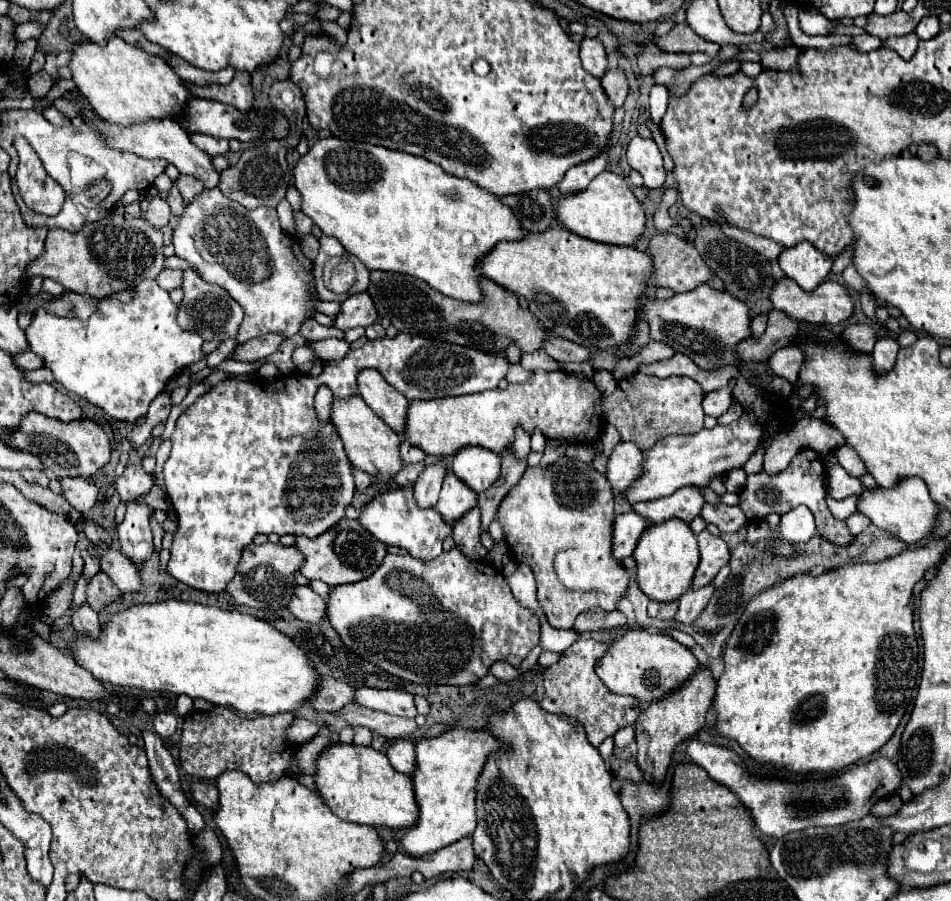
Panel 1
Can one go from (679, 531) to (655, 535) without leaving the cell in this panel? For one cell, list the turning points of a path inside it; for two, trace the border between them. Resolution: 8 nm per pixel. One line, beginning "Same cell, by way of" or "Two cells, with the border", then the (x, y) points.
Same cell, by way of (667, 537)

